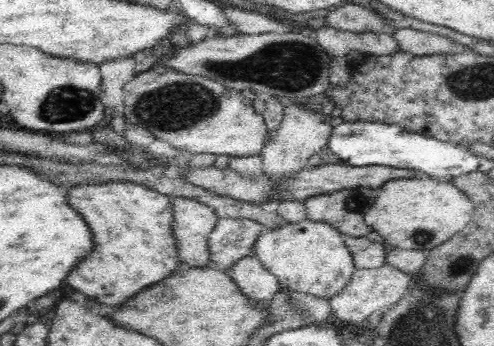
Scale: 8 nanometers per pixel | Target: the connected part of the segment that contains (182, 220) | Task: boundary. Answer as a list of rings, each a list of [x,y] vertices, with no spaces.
[[[185,197],[171,198],[173,203],[173,212],[175,212],[174,230],[177,236],[177,245],[179,246],[179,256],[181,261],[188,267],[203,268],[210,266],[213,269],[224,270],[217,262],[211,260],[210,233],[215,230],[220,217],[215,213],[211,206],[205,205],[195,199]]]

